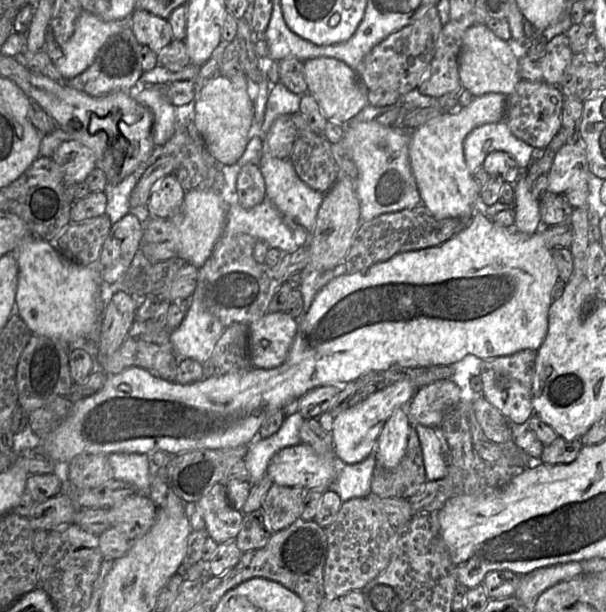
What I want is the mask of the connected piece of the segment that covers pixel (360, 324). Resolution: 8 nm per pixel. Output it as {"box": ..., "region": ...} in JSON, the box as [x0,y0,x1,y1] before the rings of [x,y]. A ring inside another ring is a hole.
{"box":[40,211,558,468],"region":[[[475,211],[468,226],[460,233],[441,245],[420,250],[406,251],[393,256],[391,259],[376,263],[369,268],[356,272],[345,273],[329,281],[315,296],[309,310],[298,320],[297,333],[290,347],[288,356],[283,364],[273,369],[252,368],[222,376],[204,377],[203,379],[181,385],[169,382],[155,376],[140,367],[129,367],[116,375],[108,375],[102,389],[94,395],[83,397],[74,404],[68,416],[60,425],[48,433],[40,442],[44,452],[62,468],[70,461],[82,454],[109,455],[112,453],[146,454],[150,456],[156,451],[164,451],[170,455],[181,454],[185,451],[199,449],[224,449],[248,446],[259,434],[261,425],[266,417],[278,409],[283,409],[293,400],[298,400],[309,390],[324,386],[342,386],[349,381],[356,380],[362,374],[374,370],[388,370],[394,365],[405,368],[429,367],[436,365],[452,365],[467,355],[474,355],[482,360],[506,356],[515,352],[530,349],[537,351],[543,343],[548,330],[548,311],[551,306],[551,292],[558,281],[558,270],[553,261],[551,251],[546,247],[542,228],[532,235],[522,234],[514,228],[495,225],[482,212]]]}

